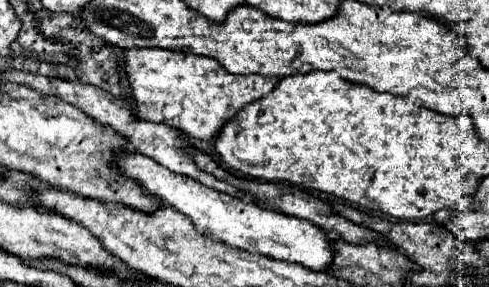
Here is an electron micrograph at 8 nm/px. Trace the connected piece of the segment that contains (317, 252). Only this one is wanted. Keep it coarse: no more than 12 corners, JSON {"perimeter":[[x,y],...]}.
{"perimeter":[[141,153],[119,169],[201,235],[329,271],[333,239],[311,221],[209,189]]}

